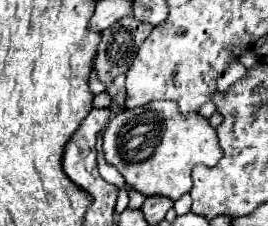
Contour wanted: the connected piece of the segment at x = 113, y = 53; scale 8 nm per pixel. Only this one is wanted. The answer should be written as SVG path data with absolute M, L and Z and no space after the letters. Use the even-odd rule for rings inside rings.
M126 16L102 32L94 70L106 86L110 86L118 74L126 74L130 60L134 60L134 52L138 52L138 46L150 32L152 26L134 20L134 16Z

